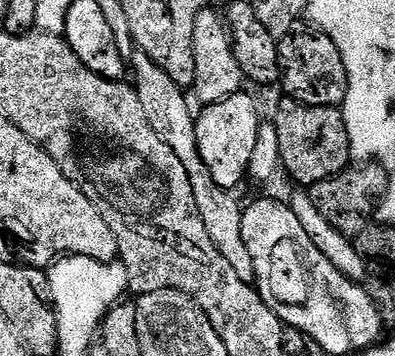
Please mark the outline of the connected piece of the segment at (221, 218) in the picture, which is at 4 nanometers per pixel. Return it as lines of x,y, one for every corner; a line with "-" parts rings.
135,52
129,59
129,70
130,73
131,70
135,73
133,85
141,100
141,109
145,111
145,120
149,120
153,132
157,132
157,136
161,136
161,140
165,140
165,144
169,144
169,148
173,148
177,160
181,160
185,173
189,175
189,184
193,184
193,200
197,204
197,212
205,224
205,232
209,232
209,240
213,240
217,252
221,252
221,256
225,256
225,260
229,260
233,272
237,272
237,276
241,276
241,280
254,283
253,256
249,256
249,248
245,248
245,240
241,236
243,210
241,205
239,206
238,200
234,198
236,195
230,190
222,190
217,184
217,180
213,180
213,176
209,176
209,168
205,168
205,164
201,160
201,152
197,148
197,132
195,131
196,115
193,110
191,114
191,106
187,103
186,96
183,95
186,94
184,87
169,80
169,76
165,72
161,72
161,68
157,68
157,64
153,64
153,60
149,60
149,56
145,56
141,52

